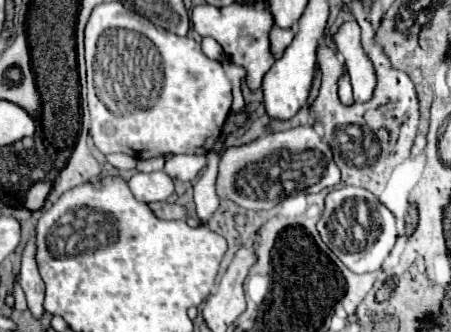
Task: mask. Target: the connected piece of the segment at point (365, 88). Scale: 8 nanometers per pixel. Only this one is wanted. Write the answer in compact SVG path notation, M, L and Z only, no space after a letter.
M356 21L344 23L338 33L334 35L334 41L338 45L340 55L346 61L346 69L350 73L352 89L354 89L354 101L366 103L372 99L374 87L376 87L376 73L372 61L366 57L362 45L360 45L360 27Z

